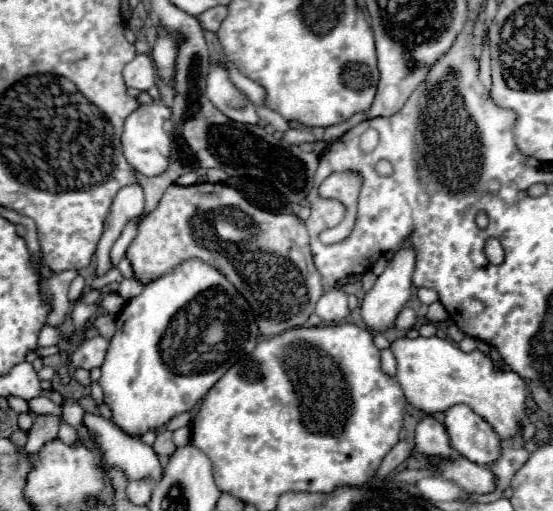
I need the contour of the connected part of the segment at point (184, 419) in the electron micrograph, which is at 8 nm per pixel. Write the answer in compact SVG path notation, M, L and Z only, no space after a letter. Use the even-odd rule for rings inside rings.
M184 412L184 414L174 416L174 418L166 424L166 428L168 428L170 432L174 432L174 430L178 430L178 428L182 428L182 426L188 426L190 422L192 422L192 414L190 414L190 412Z

